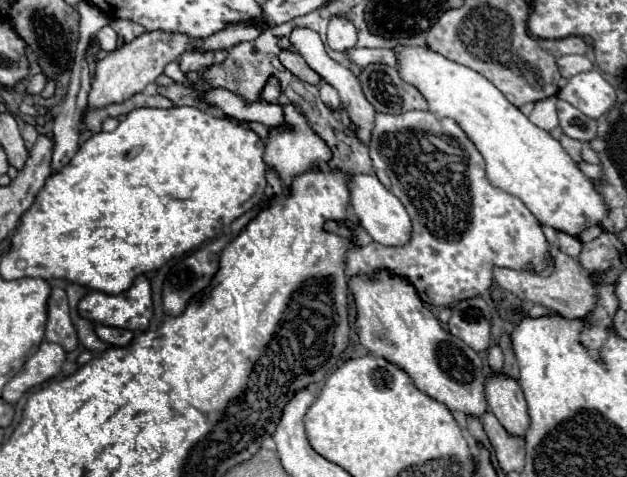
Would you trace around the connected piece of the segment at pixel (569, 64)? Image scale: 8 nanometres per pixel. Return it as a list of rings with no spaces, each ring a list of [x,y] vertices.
[[[560,56],[560,58],[556,60],[556,64],[558,64],[558,70],[560,70],[560,74],[562,74],[564,78],[570,78],[570,76],[576,76],[576,74],[588,72],[588,70],[598,70],[598,72],[604,76],[604,80],[610,84],[610,80],[608,80],[608,76],[610,75],[602,72],[600,68],[594,68],[592,62],[590,62],[586,56]]]

